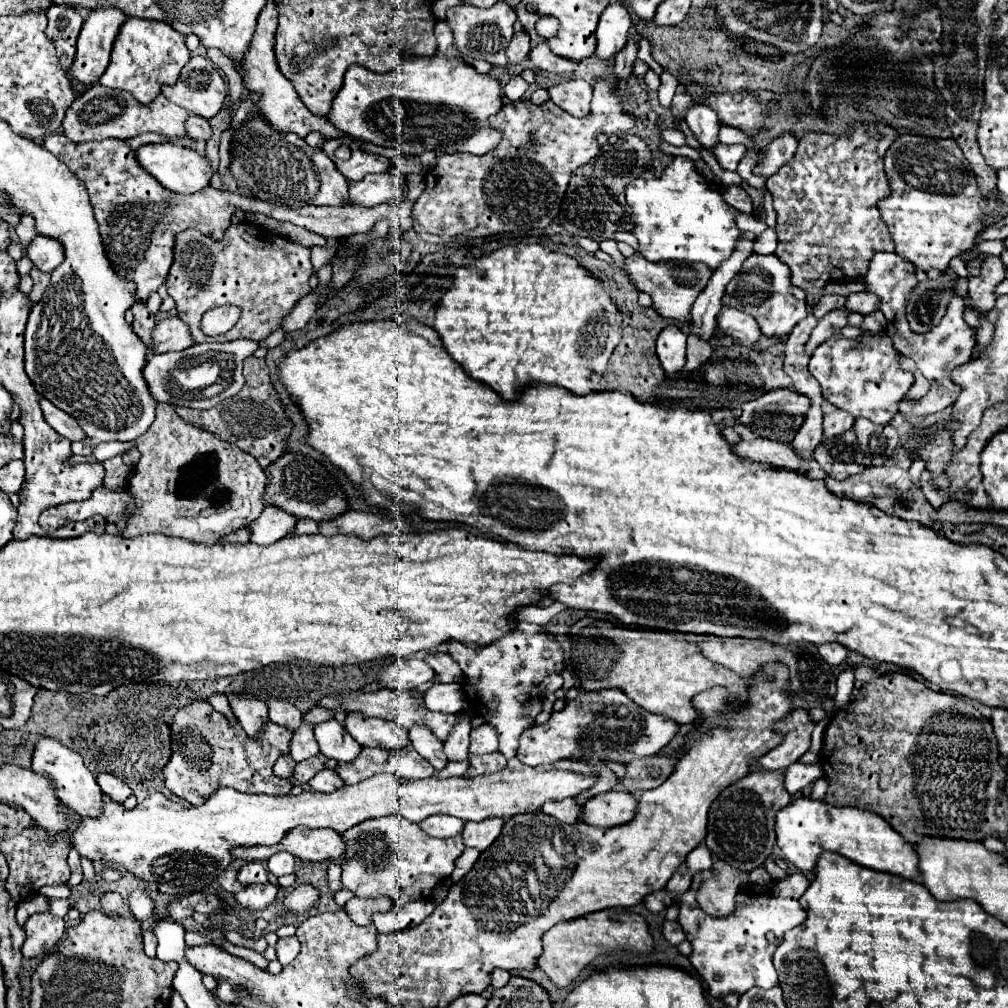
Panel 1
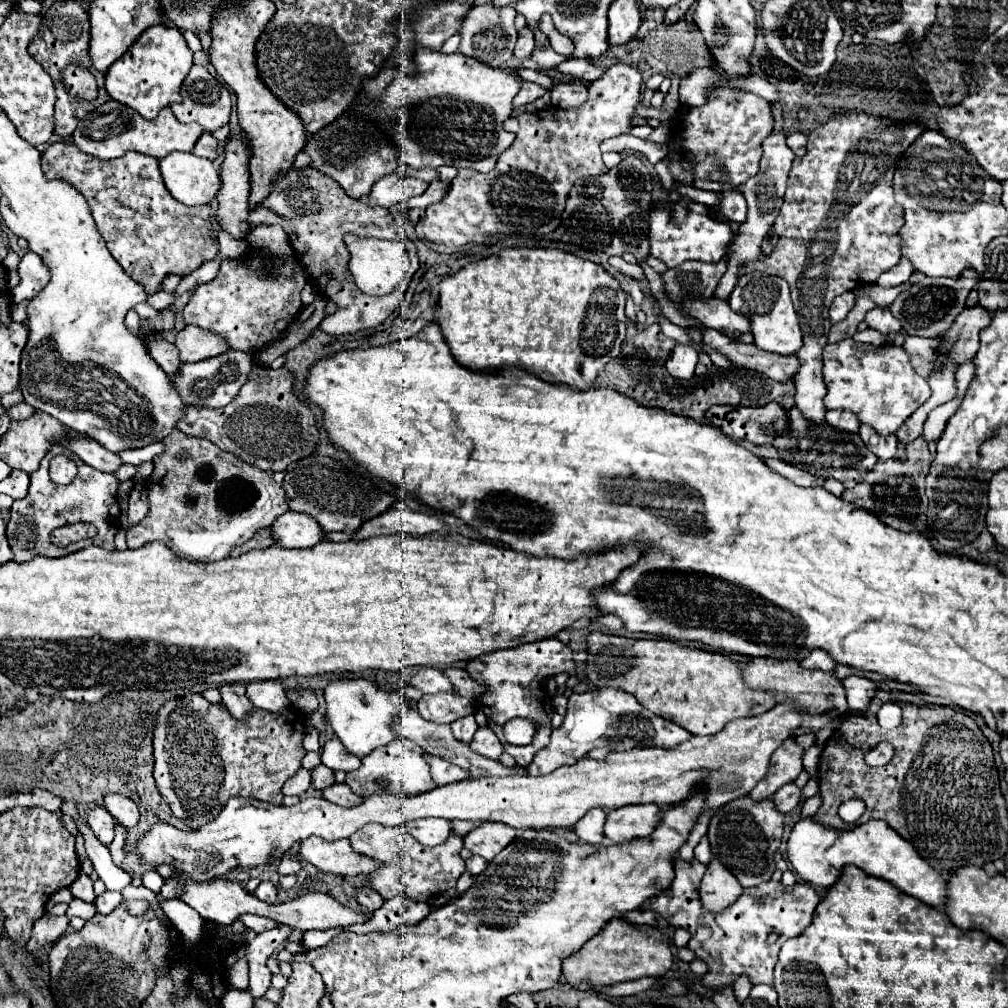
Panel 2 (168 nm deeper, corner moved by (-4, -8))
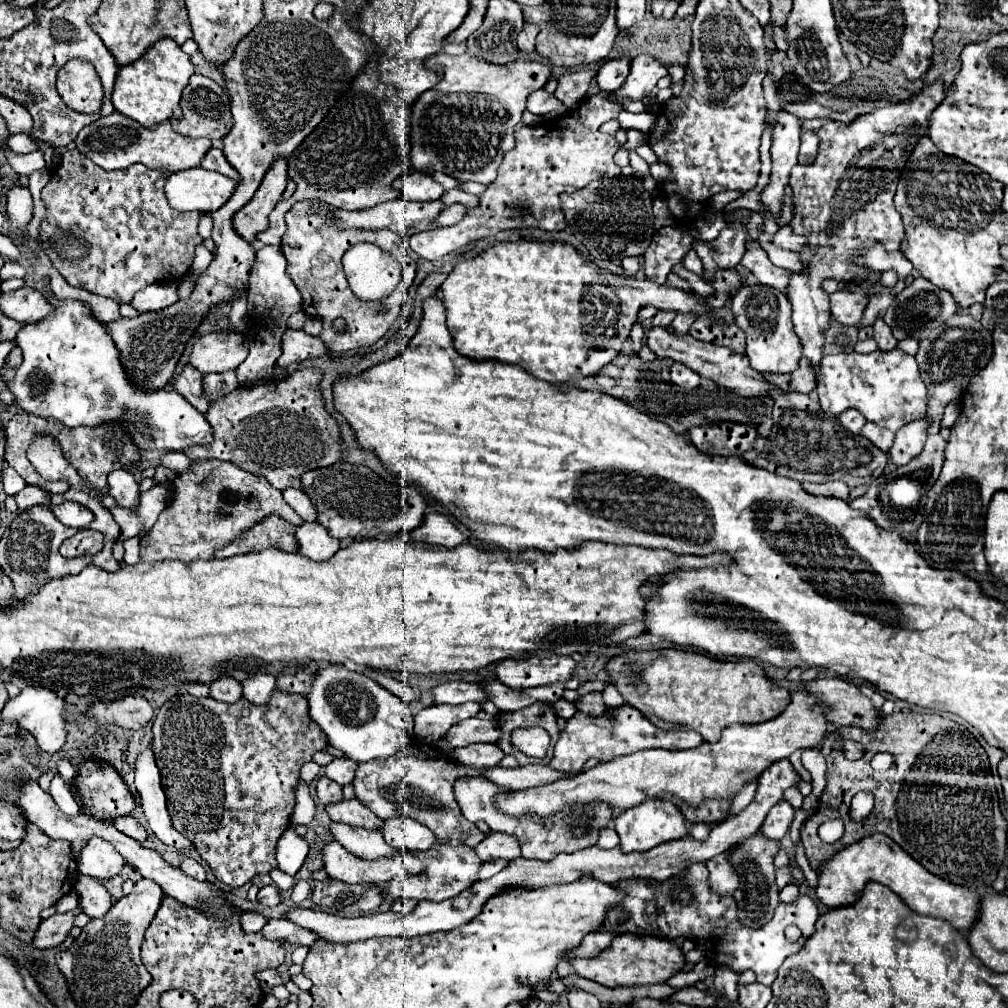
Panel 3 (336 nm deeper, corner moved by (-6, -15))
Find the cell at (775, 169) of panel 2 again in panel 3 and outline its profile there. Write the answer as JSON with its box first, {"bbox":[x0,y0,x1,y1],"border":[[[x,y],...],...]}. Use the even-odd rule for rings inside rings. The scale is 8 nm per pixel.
{"bbox":[759,113,801,211],"border":[[[781,113],[779,115],[779,125],[773,131],[773,145],[771,145],[771,161],[773,161],[773,171],[769,175],[769,183],[767,187],[759,193],[763,203],[779,203],[779,211],[781,211],[781,203],[783,203],[783,195],[785,195],[785,187],[789,185],[789,173],[791,169],[797,165],[797,155],[799,155],[799,137],[801,137],[801,121],[789,113]]]}

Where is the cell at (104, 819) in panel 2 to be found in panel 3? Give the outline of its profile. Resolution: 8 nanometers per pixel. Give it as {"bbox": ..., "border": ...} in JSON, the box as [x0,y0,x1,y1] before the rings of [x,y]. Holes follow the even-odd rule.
{"bbox":[77,837,123,879],"border":[[[93,837],[87,847],[81,851],[77,869],[83,875],[97,877],[97,879],[107,879],[113,877],[121,871],[123,859],[117,855],[117,849],[111,843],[105,843],[105,839]]]}

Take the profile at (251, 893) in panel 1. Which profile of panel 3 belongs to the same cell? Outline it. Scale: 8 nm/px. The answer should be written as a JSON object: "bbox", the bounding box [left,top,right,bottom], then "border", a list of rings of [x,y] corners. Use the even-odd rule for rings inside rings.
{"bbox":[257,885,281,907],"border":[[[275,885],[261,887],[261,891],[259,891],[257,899],[259,899],[259,903],[261,903],[263,907],[275,907],[275,905],[279,905],[279,903],[281,903],[281,897],[279,897],[279,891],[277,891],[277,887],[275,887]]]}

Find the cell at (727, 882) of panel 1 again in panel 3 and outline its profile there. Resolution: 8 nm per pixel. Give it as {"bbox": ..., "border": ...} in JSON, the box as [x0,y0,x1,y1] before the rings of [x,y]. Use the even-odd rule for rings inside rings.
{"bbox":[707,855,739,895],"border":[[[717,855],[707,861],[709,869],[709,885],[717,895],[733,895],[739,887],[739,879],[735,869],[729,865],[727,855]]]}

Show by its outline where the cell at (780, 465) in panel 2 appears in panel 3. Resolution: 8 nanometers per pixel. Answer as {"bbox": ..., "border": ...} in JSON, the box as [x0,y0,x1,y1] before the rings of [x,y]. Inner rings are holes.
{"bbox":[801,481,849,501],"border":[[[831,481],[831,483],[801,483],[805,487],[805,491],[809,491],[811,495],[825,495],[825,497],[837,497],[837,499],[845,499],[849,501],[849,487],[843,481]]]}

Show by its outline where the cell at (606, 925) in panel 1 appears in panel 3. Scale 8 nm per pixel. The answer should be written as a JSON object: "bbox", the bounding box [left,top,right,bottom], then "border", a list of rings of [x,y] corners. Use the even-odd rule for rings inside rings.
{"bbox":[571,935,685,987],"border":[[[617,935],[613,943],[603,949],[597,957],[589,959],[573,959],[571,961],[577,975],[597,981],[605,987],[623,987],[623,985],[649,985],[649,983],[665,983],[671,975],[681,971],[685,965],[681,949],[661,937],[637,937],[637,935]]]}

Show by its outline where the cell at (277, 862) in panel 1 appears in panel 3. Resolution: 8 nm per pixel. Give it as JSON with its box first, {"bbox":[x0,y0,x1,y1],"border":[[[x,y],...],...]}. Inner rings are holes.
{"bbox":[277,829,309,875],"border":[[[287,829],[277,841],[277,863],[279,863],[279,869],[287,875],[297,875],[307,853],[309,853],[307,841],[295,835],[293,829]]]}

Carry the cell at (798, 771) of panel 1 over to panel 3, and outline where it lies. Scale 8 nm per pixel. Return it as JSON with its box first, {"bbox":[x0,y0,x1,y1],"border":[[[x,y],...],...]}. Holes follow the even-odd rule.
{"bbox":[761,799,793,839],"border":[[[781,799],[781,801],[769,811],[769,815],[765,817],[761,831],[763,831],[763,835],[767,835],[769,839],[781,839],[781,837],[787,833],[791,821],[793,821],[793,807],[791,807],[791,803],[789,803],[787,799]]]}

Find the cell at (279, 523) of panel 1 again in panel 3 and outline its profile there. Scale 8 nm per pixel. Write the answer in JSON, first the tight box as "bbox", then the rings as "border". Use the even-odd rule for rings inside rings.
{"bbox":[295,521,339,561],"border":[[[303,521],[295,527],[295,539],[299,543],[299,553],[313,561],[327,561],[339,549],[339,541],[333,539],[325,527],[319,523]]]}

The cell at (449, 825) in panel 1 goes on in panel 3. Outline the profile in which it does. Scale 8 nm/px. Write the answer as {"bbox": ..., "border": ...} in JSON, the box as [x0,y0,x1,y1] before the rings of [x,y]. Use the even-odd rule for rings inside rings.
{"bbox":[383,815,435,851],"border":[[[405,815],[383,821],[383,837],[401,851],[427,851],[435,845],[435,835],[425,825]]]}

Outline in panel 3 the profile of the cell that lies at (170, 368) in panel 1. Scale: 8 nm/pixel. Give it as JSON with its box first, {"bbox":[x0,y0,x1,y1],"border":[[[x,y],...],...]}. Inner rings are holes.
{"bbox":[203,371,239,401],"border":[[[225,371],[225,373],[203,375],[203,387],[205,387],[205,395],[209,397],[209,401],[217,401],[217,399],[225,397],[227,393],[231,393],[239,387],[237,373]]]}

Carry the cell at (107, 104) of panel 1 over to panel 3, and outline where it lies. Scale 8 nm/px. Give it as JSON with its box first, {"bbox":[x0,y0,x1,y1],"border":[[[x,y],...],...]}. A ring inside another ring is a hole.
{"bbox":[75,113,211,173],"border":[[[111,113],[109,117],[101,117],[95,123],[83,127],[75,139],[77,149],[91,159],[95,165],[111,171],[111,169],[127,169],[135,163],[143,163],[149,169],[163,169],[169,173],[191,169],[201,163],[205,153],[211,147],[211,139],[193,139],[183,137],[181,133],[175,133],[169,121],[163,121],[151,129],[141,127],[137,121],[121,115]]]}

